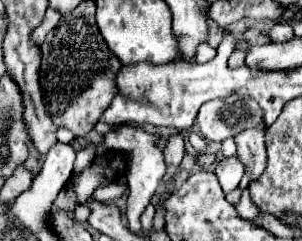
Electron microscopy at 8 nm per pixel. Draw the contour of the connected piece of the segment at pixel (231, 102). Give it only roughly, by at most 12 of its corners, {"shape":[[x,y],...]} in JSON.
{"shape":[[250,97],[212,99],[198,111],[206,141],[222,143],[264,125]]}

